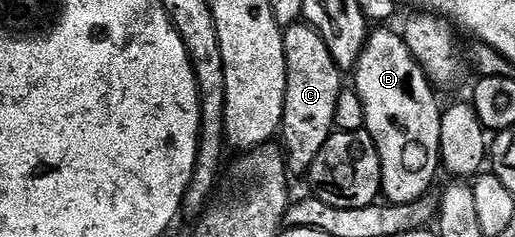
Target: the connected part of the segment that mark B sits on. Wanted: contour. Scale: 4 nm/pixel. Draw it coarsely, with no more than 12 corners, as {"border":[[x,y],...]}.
{"border":[[367,34],[352,78],[381,194],[425,200],[443,108],[405,38]]}

